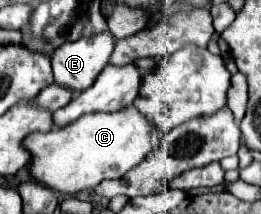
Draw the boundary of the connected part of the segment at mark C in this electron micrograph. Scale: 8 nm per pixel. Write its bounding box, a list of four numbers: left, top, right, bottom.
[24,105,158,195]

